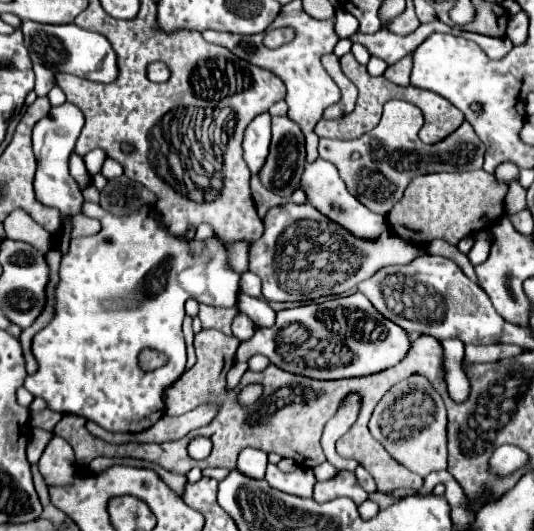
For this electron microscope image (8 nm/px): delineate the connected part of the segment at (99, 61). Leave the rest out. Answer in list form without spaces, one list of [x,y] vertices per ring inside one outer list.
[[[32,20],[22,22],[22,34],[24,34],[24,46],[28,48],[30,60],[34,64],[42,64],[48,70],[56,72],[68,72],[78,78],[86,78],[92,82],[110,84],[118,76],[118,64],[116,64],[116,52],[112,50],[110,42],[98,34],[84,30],[76,24],[64,24],[64,26],[52,26],[52,24],[38,24]]]

